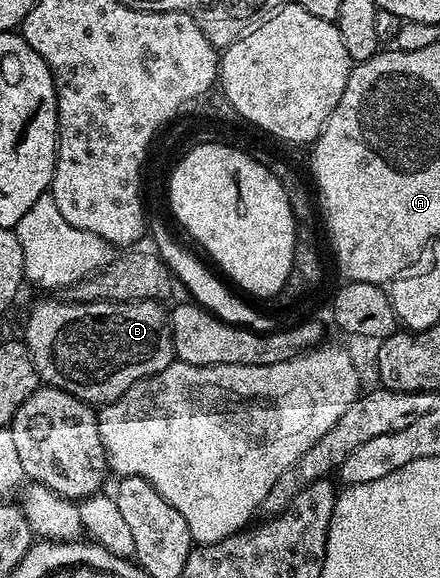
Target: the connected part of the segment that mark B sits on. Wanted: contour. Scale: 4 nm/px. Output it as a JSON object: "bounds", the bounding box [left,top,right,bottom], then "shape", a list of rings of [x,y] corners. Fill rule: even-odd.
{"bounds":[20,299,175,406],"shape":[[[61,299],[42,300],[26,316],[26,329],[20,333],[43,385],[59,388],[91,406],[105,406],[120,399],[133,384],[155,376],[175,363],[167,309],[156,300],[127,304],[75,304]]]}

